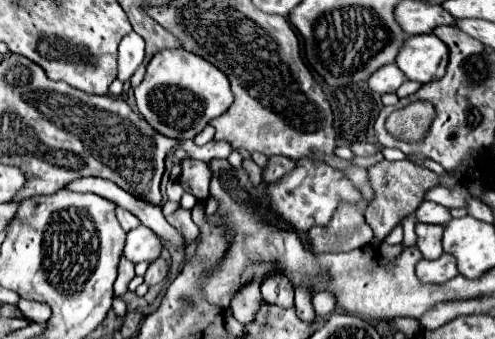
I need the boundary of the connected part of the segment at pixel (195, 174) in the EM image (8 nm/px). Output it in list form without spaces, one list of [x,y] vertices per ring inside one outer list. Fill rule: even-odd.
[[[186,158],[182,162],[182,174],[180,180],[182,188],[190,194],[194,194],[198,200],[206,200],[210,196],[210,166],[200,160]]]

